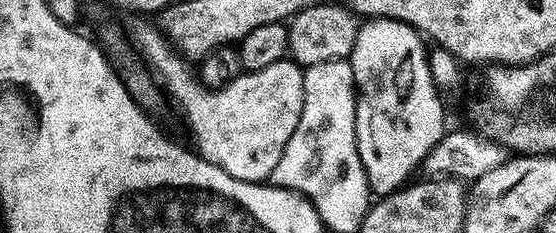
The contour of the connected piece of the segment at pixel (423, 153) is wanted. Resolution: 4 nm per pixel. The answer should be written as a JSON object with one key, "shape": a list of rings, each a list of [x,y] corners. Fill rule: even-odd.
{"shape":[[[388,17],[366,20],[358,28],[355,47],[347,60],[353,67],[353,84],[357,86],[357,154],[367,175],[370,194],[382,198],[402,188],[414,176],[412,173],[424,166],[431,147],[435,147],[435,143],[439,143],[439,139],[447,132],[445,109],[441,106],[443,97],[431,79],[427,45],[422,34],[402,21],[390,21]]]}

